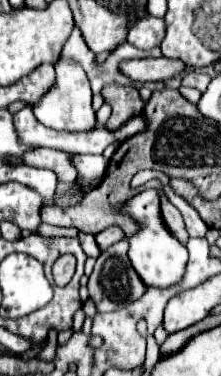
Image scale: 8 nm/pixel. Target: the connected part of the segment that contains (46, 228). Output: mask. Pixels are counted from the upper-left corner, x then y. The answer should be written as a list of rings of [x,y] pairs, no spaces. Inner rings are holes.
[[[43,222],[39,226],[39,234],[46,237],[70,237],[72,235],[75,237],[78,235],[78,233],[79,230],[74,227],[57,227]]]

